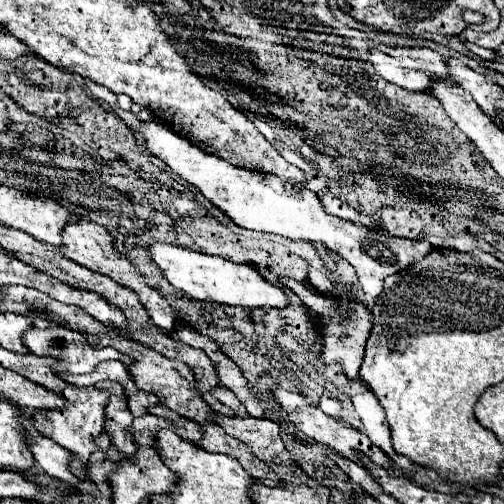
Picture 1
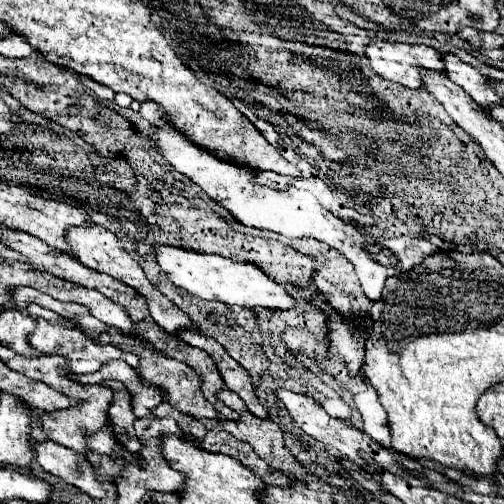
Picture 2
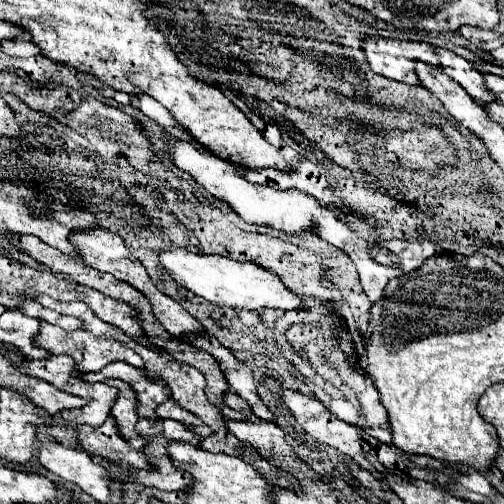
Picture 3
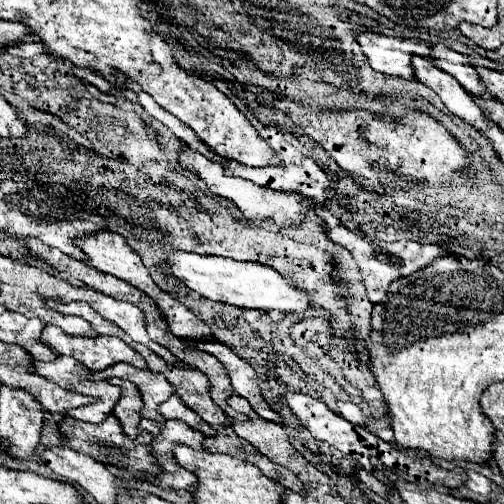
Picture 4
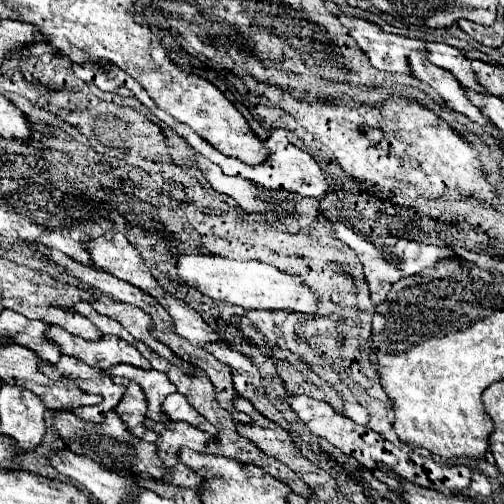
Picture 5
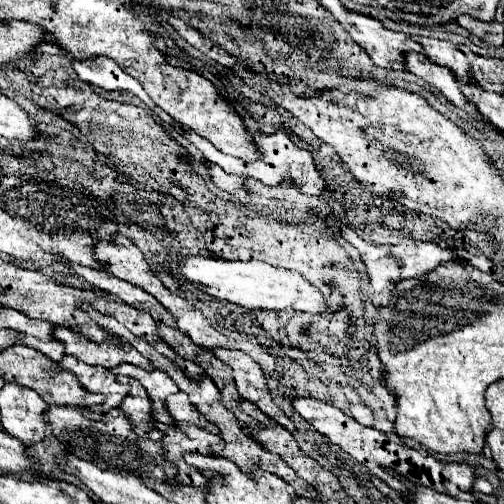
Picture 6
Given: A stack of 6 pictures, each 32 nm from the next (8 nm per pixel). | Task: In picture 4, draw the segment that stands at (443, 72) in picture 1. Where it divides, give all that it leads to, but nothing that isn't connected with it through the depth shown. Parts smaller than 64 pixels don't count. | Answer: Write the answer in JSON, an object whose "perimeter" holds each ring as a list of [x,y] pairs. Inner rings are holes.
{"perimeter":[[[368,30],[358,32],[358,42],[376,72],[388,76],[400,76],[404,80],[416,80],[410,56],[422,56],[432,60],[432,50],[420,40],[402,40]]]}

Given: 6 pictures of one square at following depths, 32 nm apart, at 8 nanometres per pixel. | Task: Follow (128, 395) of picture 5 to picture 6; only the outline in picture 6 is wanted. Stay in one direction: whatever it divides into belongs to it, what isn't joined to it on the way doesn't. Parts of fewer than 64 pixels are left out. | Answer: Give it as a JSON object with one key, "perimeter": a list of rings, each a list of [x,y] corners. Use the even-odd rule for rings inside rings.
{"perimeter":[[[130,380],[130,392],[122,400],[120,410],[126,414],[126,418],[132,424],[132,430],[138,436],[144,436],[148,440],[160,440],[160,432],[148,428],[148,420],[152,420],[148,408],[148,394],[144,392],[144,388],[140,388],[140,384],[136,384],[136,380]]]}

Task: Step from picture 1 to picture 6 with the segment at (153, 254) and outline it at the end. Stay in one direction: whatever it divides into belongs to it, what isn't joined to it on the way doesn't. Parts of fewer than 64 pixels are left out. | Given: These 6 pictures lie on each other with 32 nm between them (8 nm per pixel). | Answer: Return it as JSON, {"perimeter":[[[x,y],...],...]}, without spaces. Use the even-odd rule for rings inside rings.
{"perimeter":[[[188,256],[182,260],[180,274],[200,286],[206,294],[210,294],[216,300],[226,300],[232,304],[238,304],[248,310],[298,310],[298,312],[312,312],[322,314],[324,312],[324,296],[308,284],[298,272],[274,268],[260,260],[250,262],[236,262],[236,260],[222,260],[214,256]]]}

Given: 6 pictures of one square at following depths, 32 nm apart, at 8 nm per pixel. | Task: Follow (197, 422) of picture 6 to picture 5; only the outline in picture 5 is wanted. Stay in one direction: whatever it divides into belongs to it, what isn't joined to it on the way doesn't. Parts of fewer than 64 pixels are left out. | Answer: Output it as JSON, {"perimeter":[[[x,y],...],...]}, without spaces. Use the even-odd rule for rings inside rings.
{"perimeter":[[[176,392],[172,396],[168,396],[162,404],[162,412],[170,418],[170,420],[182,420],[188,422],[190,426],[208,432],[210,436],[216,436],[216,428],[212,428],[212,424],[208,424],[194,408],[188,408],[188,402],[184,402],[184,398]]]}

